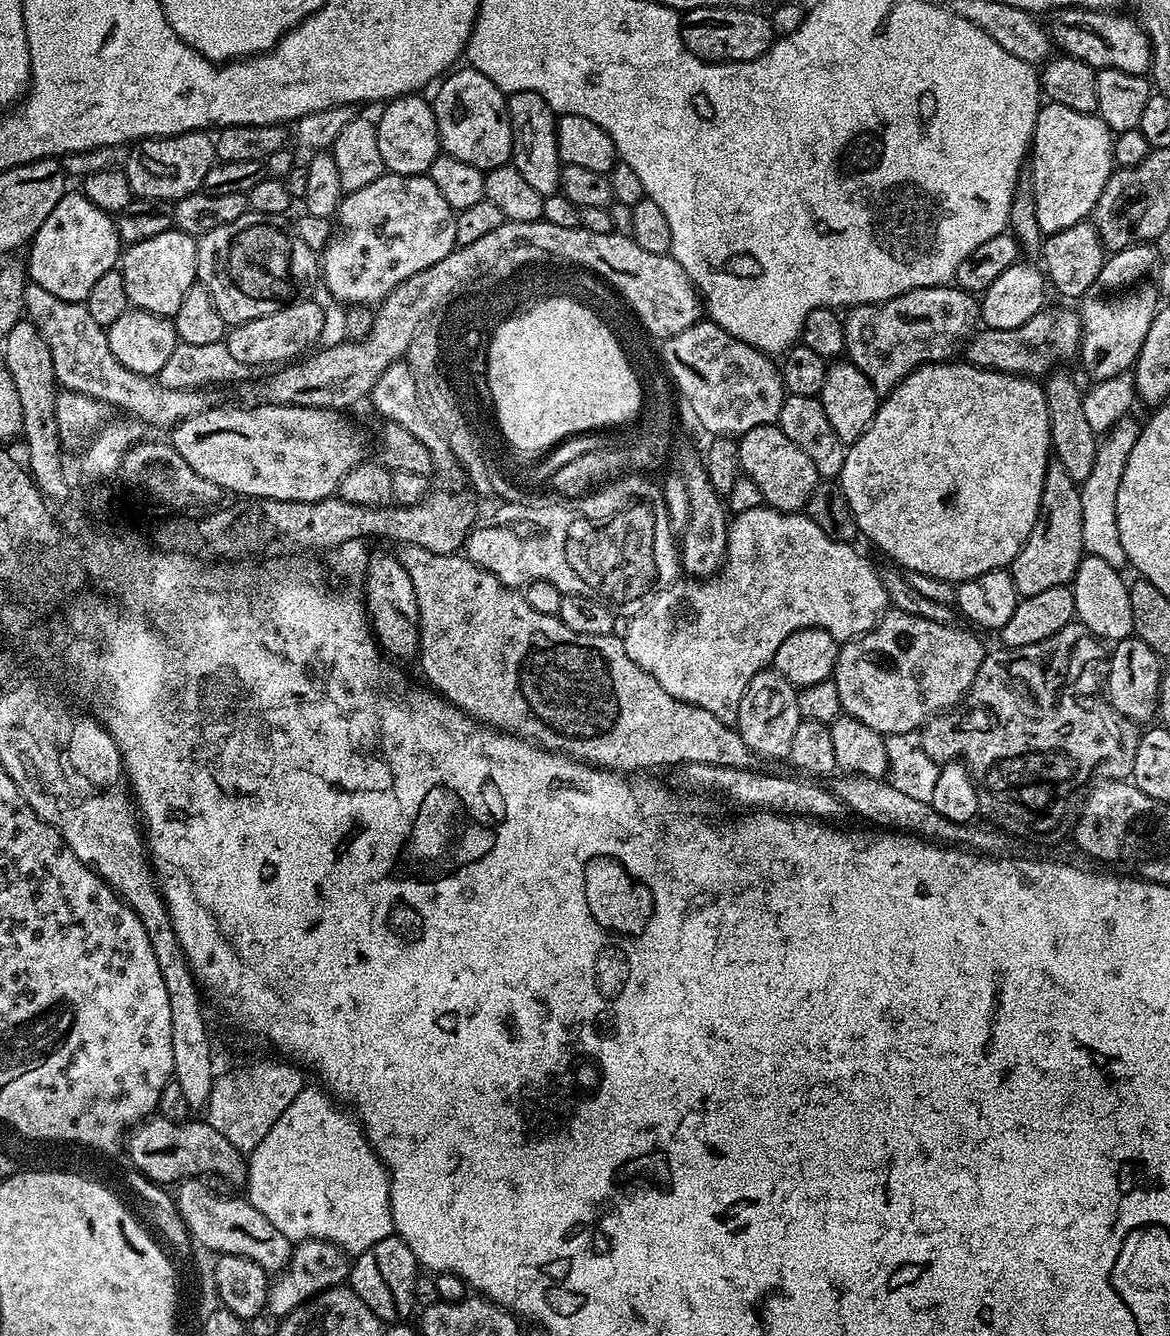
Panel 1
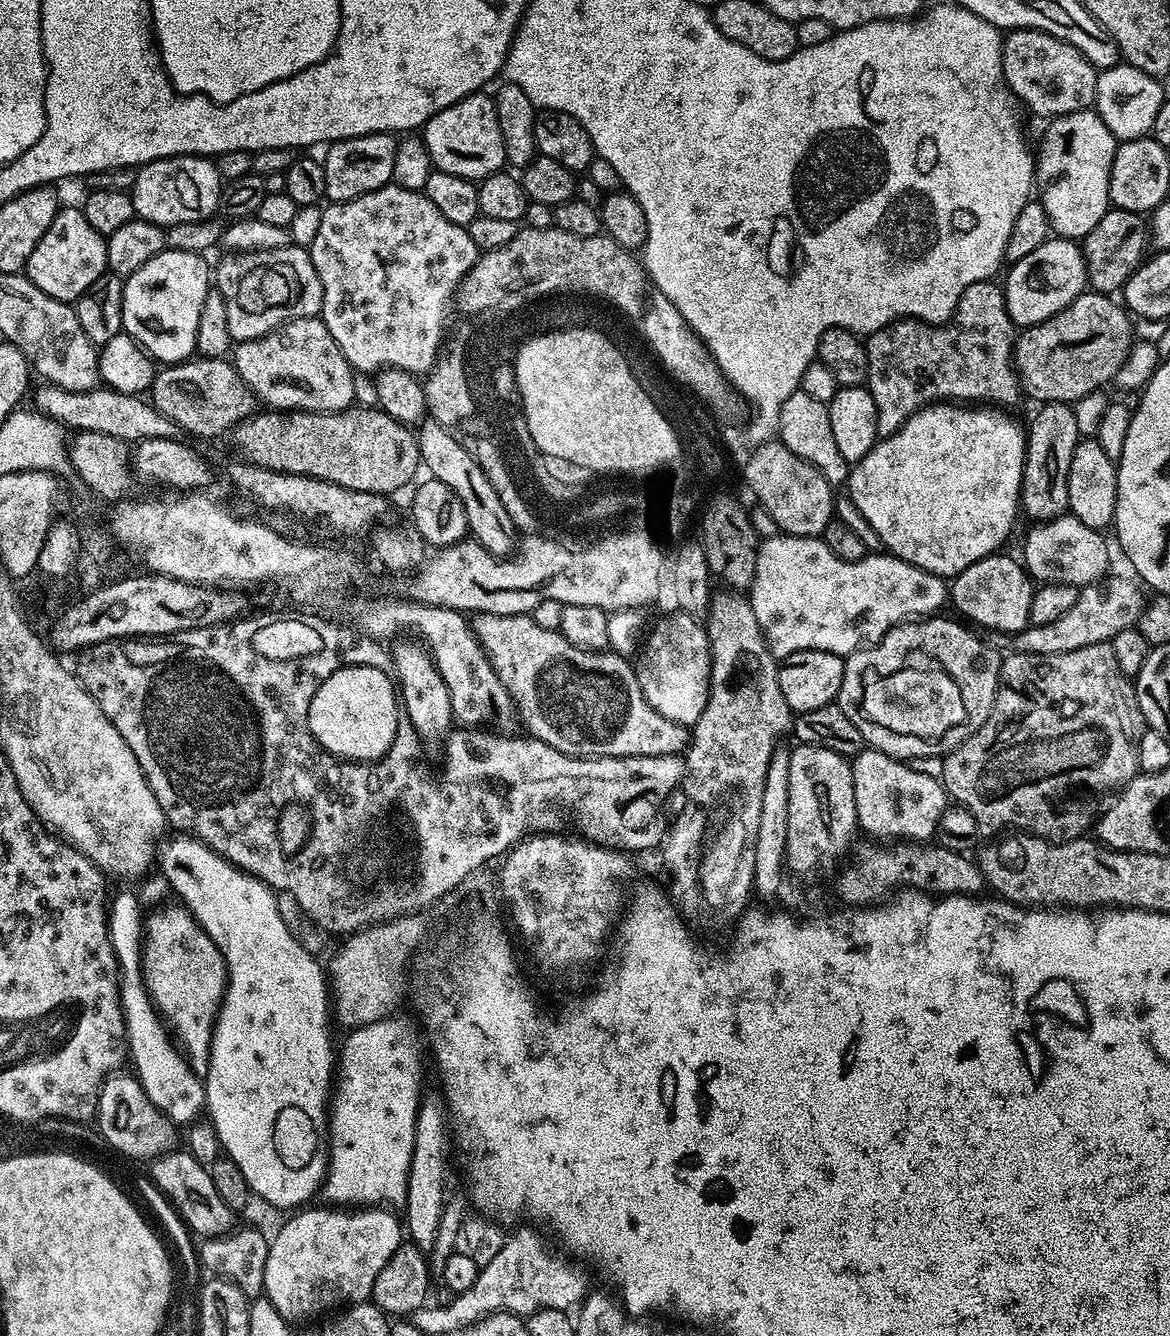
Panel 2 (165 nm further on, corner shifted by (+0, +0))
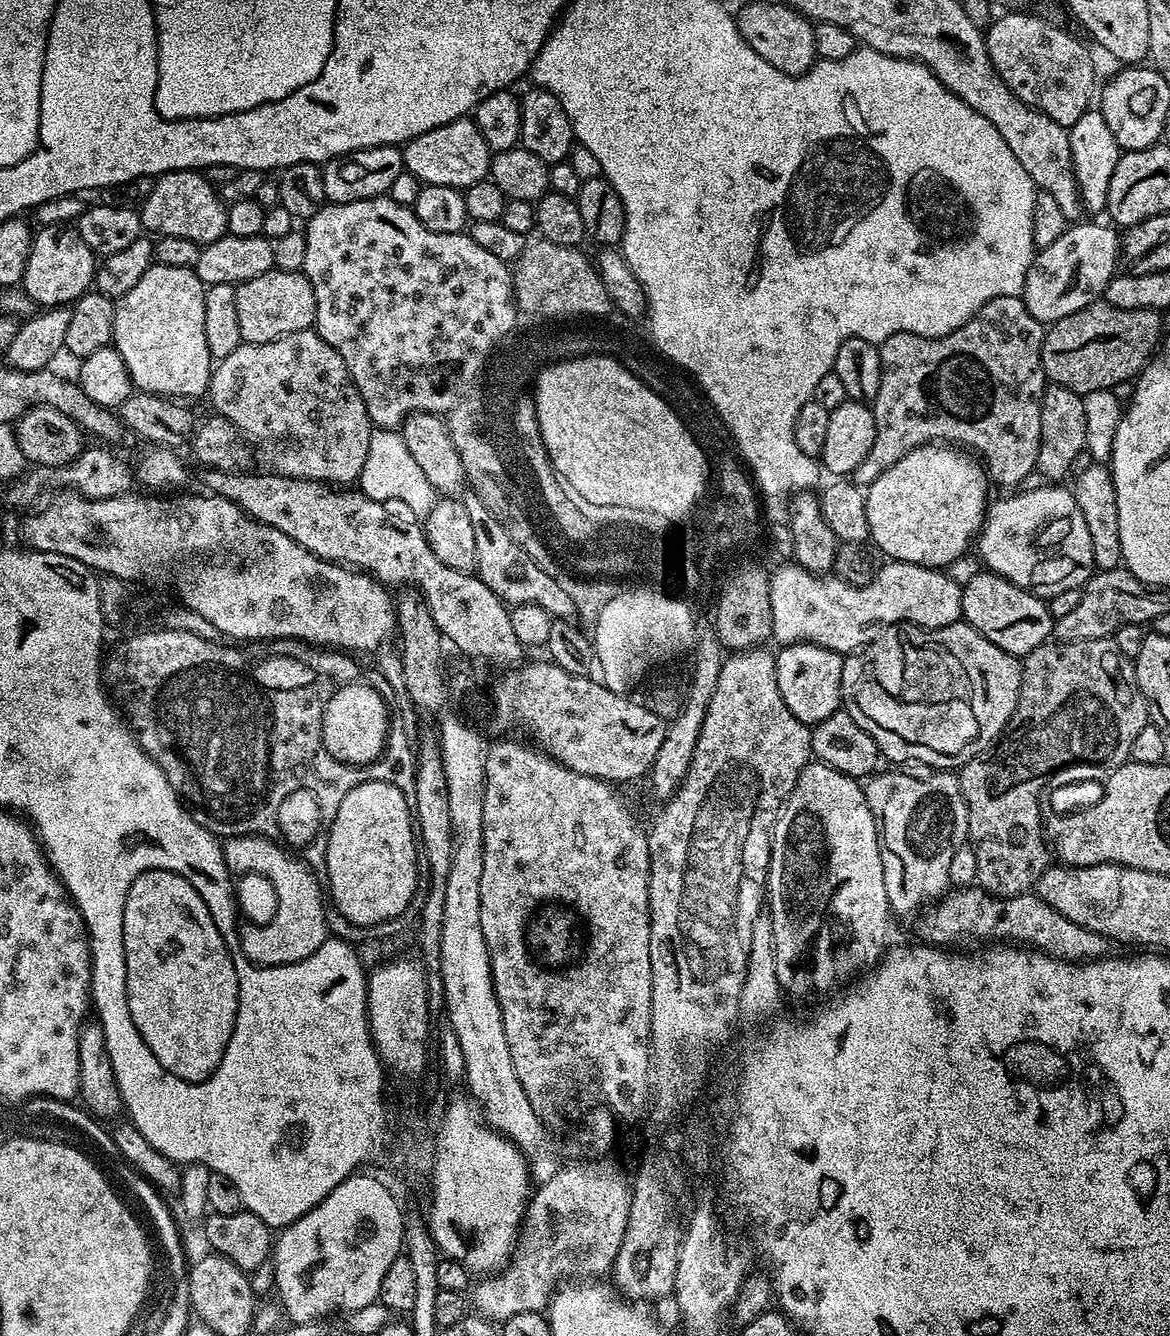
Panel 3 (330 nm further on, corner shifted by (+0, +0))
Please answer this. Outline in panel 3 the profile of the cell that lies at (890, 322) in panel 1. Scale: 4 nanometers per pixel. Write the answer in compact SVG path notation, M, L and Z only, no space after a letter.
M999 296L987 300L962 327L945 336L899 332L879 341L882 382L878 382L878 394L870 405L876 427L874 446L870 446L870 454L866 454L866 458L862 458L860 465L852 471L852 483L859 486L872 484L878 474L890 470L890 466L910 454L910 450L943 442L975 453L993 485L1001 484L1008 488L1004 490L1020 486L1015 484L1022 483L1028 475L1036 472L1042 434L1040 403L1046 387L1042 370L1045 331L1045 325L1026 310L1020 296Z

